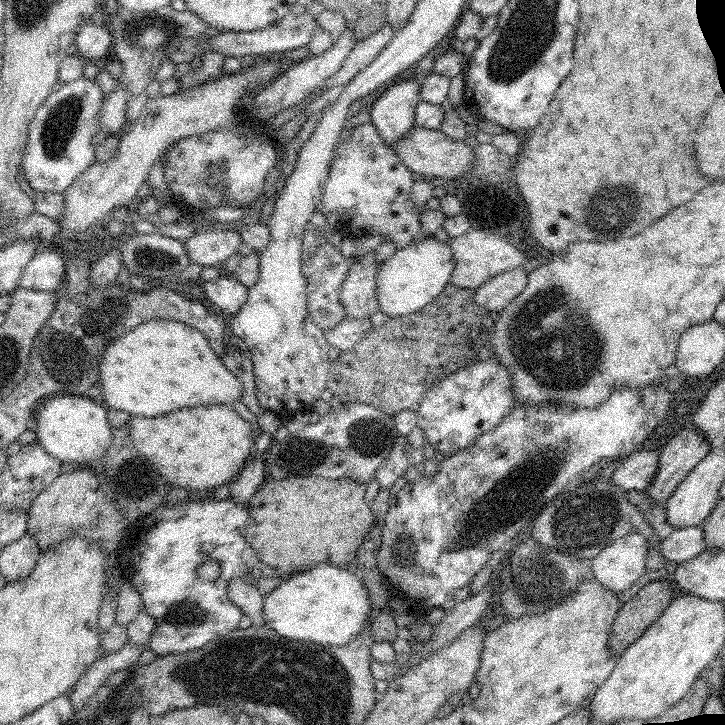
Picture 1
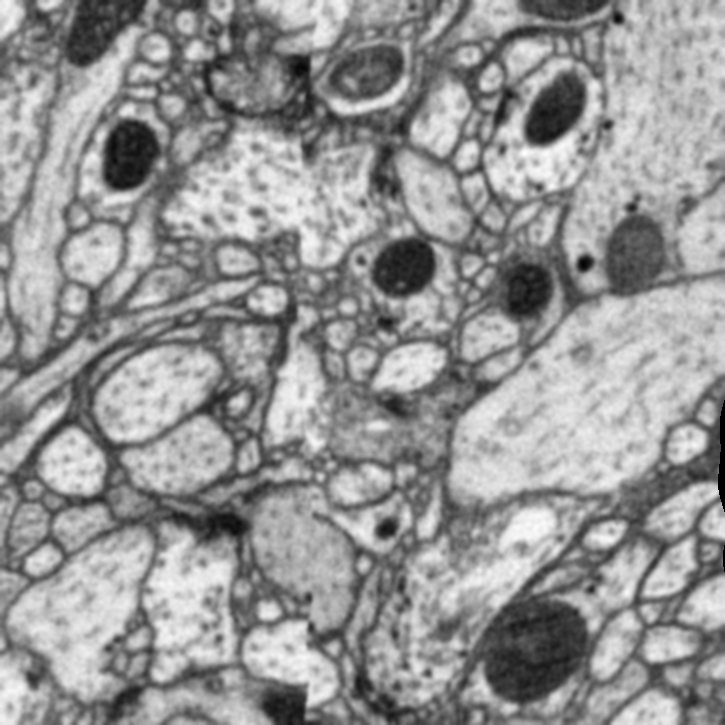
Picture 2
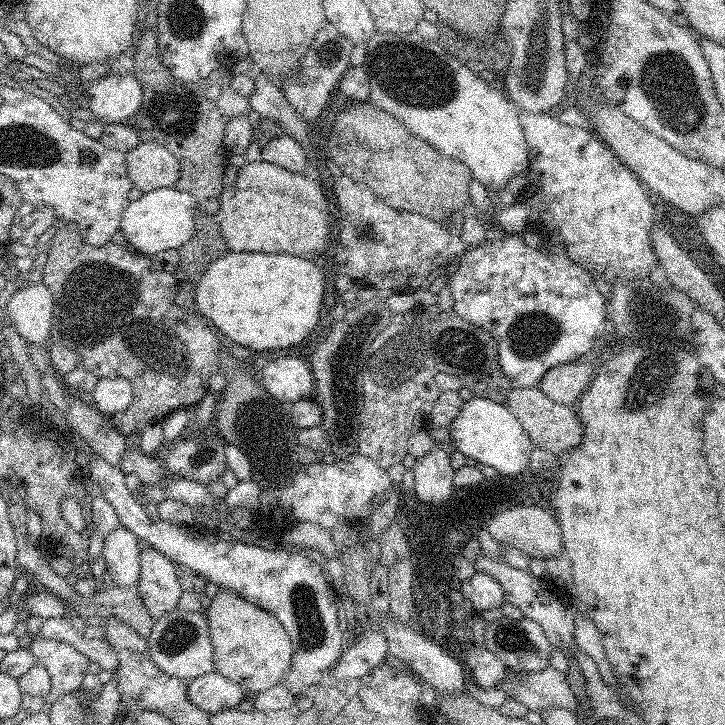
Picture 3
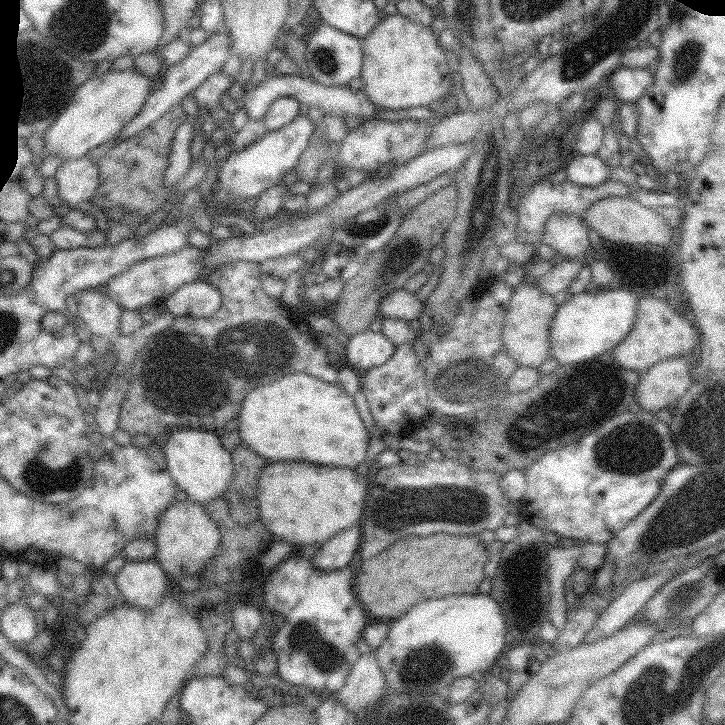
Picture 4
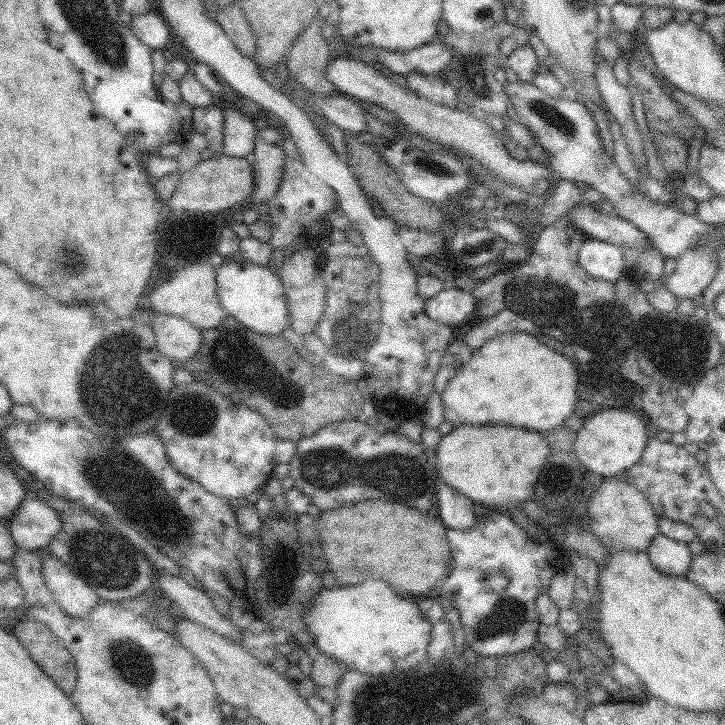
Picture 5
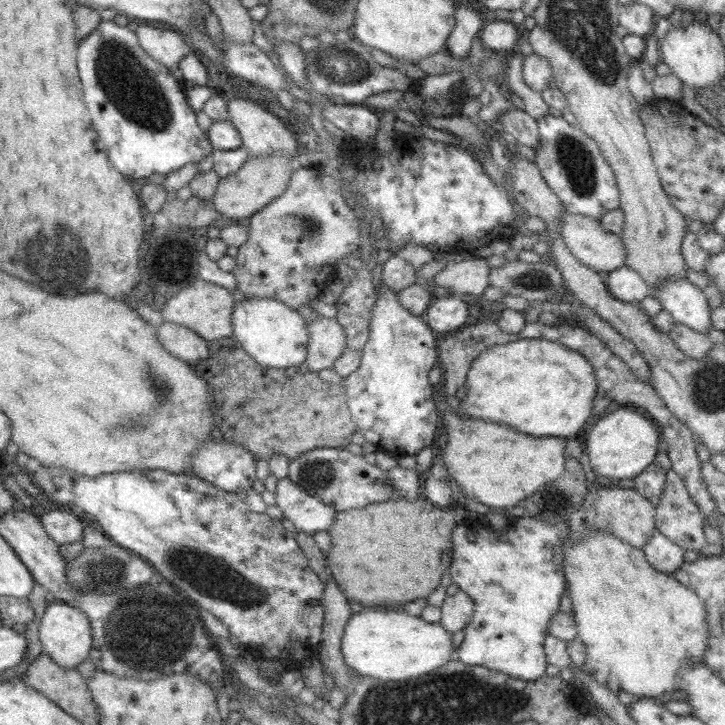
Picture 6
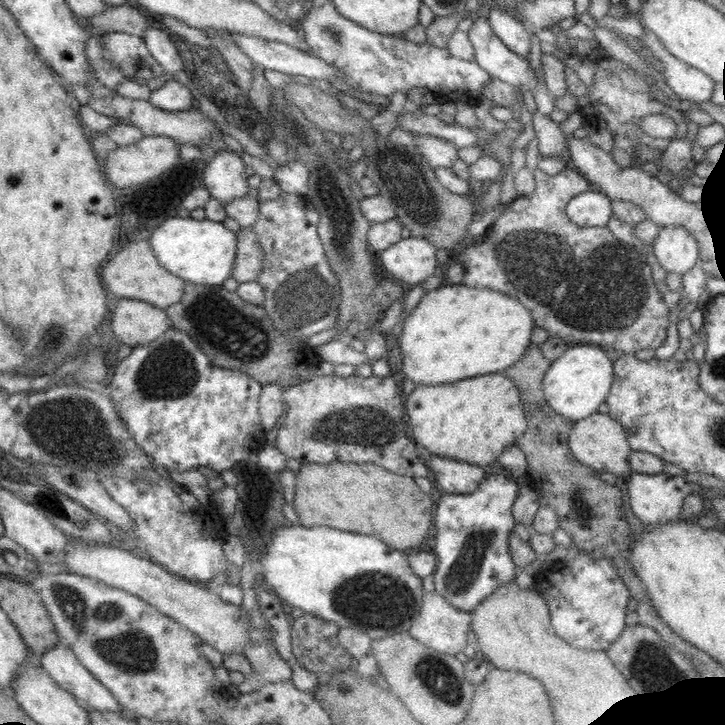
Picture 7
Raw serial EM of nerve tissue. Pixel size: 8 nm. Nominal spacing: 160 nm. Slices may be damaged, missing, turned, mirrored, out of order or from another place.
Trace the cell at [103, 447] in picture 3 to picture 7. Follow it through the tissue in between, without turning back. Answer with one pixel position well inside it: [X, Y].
[551, 142]

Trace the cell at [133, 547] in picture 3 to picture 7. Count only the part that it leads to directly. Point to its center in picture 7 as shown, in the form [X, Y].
[515, 37]

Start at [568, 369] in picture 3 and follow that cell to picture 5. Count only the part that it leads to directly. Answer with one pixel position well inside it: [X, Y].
[175, 338]

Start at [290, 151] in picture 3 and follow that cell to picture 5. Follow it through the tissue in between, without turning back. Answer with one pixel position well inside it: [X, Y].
[458, 514]

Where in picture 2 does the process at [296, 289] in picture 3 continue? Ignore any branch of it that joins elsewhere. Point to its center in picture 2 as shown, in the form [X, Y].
[154, 391]

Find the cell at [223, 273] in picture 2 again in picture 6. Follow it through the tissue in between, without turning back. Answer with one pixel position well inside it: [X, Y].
[472, 277]

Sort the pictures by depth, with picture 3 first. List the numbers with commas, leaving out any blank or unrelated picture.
3, 7, 4, 5, 1, 6, 2

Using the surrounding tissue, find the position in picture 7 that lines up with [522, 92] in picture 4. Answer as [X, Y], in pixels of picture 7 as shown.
[234, 12]

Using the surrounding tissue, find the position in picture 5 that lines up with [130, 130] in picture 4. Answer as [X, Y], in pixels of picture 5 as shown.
[669, 97]

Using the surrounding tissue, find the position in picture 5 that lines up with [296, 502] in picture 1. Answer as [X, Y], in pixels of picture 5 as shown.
[405, 520]

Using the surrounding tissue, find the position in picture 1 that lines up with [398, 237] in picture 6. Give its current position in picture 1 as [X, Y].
[263, 203]

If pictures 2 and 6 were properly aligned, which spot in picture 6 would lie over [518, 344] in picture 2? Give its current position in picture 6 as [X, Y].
[175, 321]

